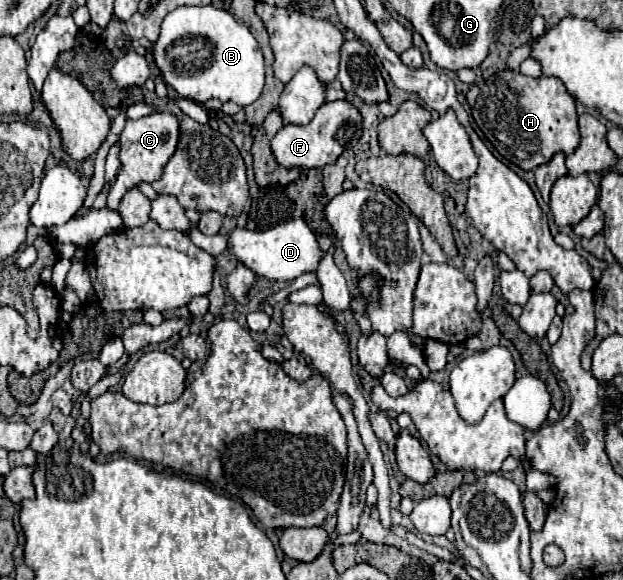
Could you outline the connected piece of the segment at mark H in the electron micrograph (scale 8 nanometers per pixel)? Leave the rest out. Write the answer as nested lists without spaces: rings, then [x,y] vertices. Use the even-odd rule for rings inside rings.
[[[502,70],[480,84],[472,84],[466,100],[472,108],[472,118],[486,140],[504,160],[522,170],[534,170],[540,164],[546,164],[556,152],[570,154],[580,144],[576,100],[568,94],[560,78],[530,78],[520,72]]]

